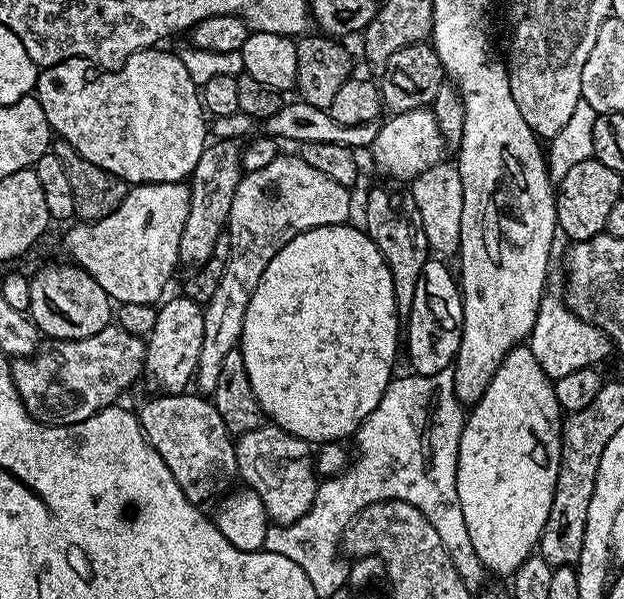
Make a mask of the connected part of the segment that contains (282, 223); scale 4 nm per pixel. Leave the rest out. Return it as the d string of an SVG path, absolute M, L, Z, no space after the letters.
M281 155L262 167L262 171L244 173L234 191L234 201L230 206L230 215L226 226L228 258L222 271L222 279L218 279L218 291L203 306L204 322L202 323L202 351L198 355L198 367L194 385L201 394L211 395L218 383L218 374L225 355L238 348L242 335L242 323L246 319L246 307L250 307L250 295L254 295L254 287L258 287L258 279L262 279L262 271L270 267L270 259L290 243L299 233L305 233L327 225L343 225L352 213L352 197L349 186L334 183L322 171L310 167L299 155Z

